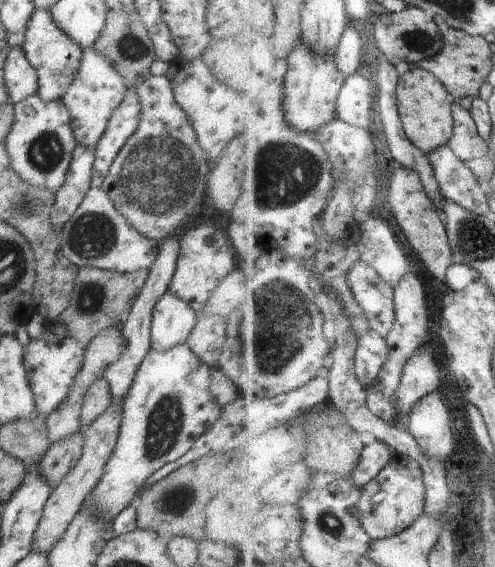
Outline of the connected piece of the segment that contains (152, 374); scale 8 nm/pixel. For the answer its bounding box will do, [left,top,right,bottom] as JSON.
[84,343,222,523]

